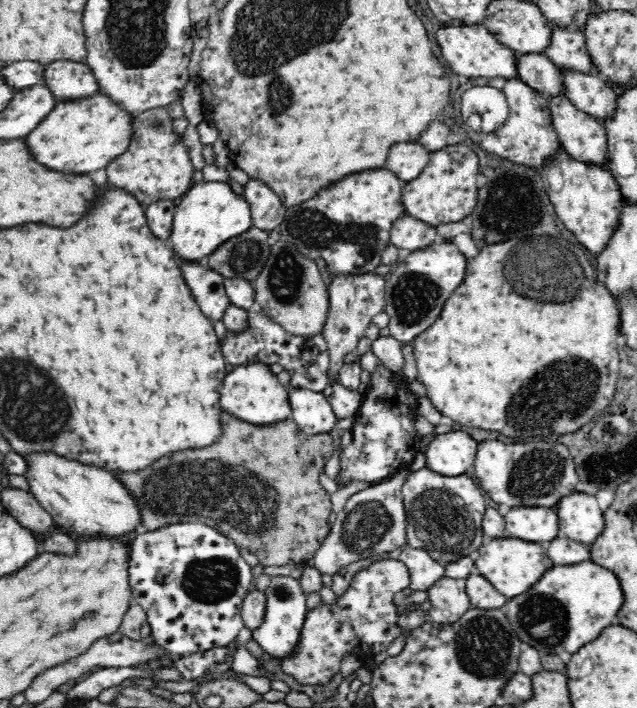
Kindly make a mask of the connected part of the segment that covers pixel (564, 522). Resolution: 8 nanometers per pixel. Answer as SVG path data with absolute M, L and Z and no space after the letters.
M576 492L556 506L561 535L578 544L591 546L604 534L604 512L595 495Z

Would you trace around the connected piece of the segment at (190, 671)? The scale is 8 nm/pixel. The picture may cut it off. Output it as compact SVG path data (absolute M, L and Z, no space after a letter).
M220 647L200 653L187 654L185 657L182 656L178 662L171 665L178 670L181 680L190 682L190 680L202 676L204 670L215 663L222 663L224 660L229 659L230 664L234 656L233 653L234 652L228 650L227 647Z

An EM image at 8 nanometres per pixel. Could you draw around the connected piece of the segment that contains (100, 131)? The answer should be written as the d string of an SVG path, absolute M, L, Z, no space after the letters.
M98 92L87 99L56 104L56 108L30 132L24 142L34 160L50 170L68 174L96 172L106 168L116 156L120 156L120 152L124 152L124 148L128 148L132 138L130 118L124 109L116 107L106 95Z

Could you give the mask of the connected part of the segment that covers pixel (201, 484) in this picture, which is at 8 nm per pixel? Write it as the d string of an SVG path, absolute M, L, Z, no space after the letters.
M224 412L224 436L219 443L212 448L178 452L145 471L116 474L140 501L144 530L154 531L181 523L206 524L232 540L240 550L254 554L264 568L286 564L308 567L330 531L330 494L321 487L318 476L334 454L332 435L309 435L292 419L276 428L260 428Z

